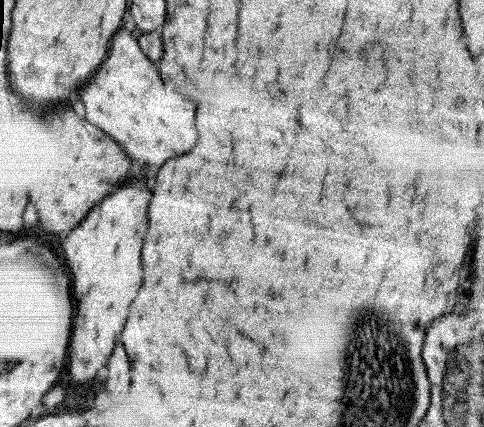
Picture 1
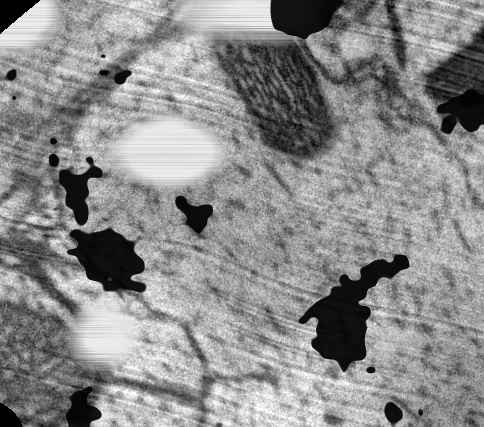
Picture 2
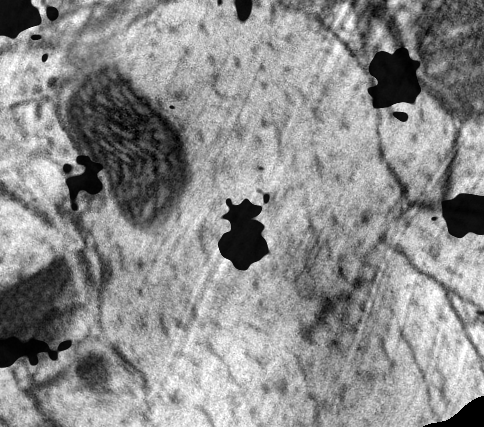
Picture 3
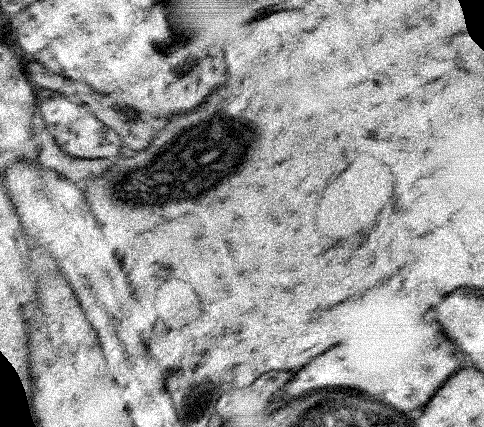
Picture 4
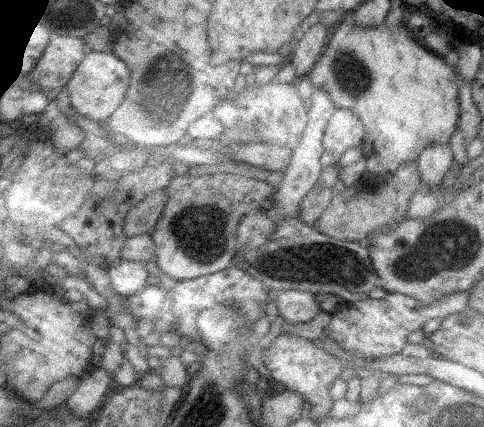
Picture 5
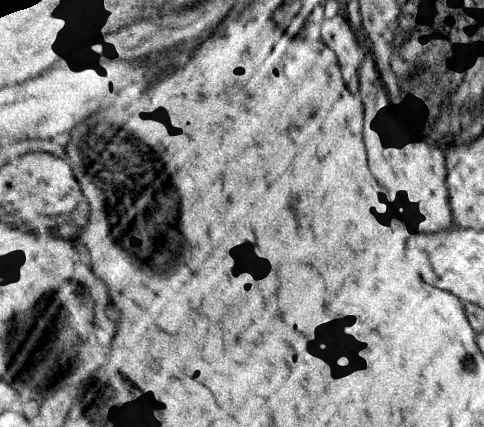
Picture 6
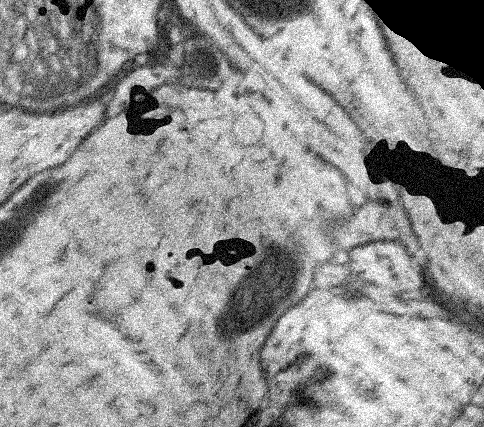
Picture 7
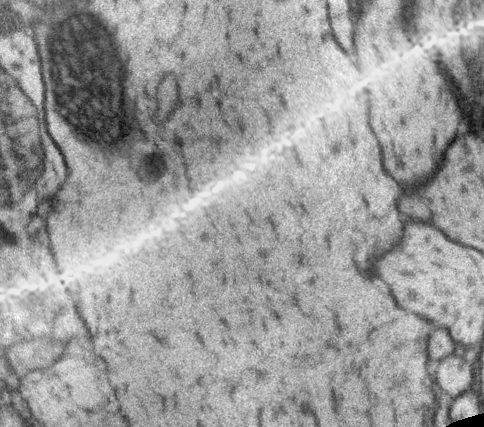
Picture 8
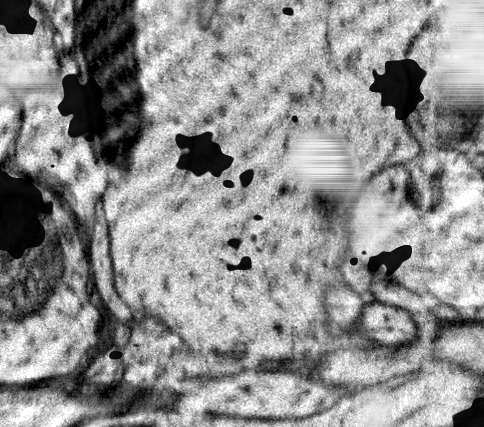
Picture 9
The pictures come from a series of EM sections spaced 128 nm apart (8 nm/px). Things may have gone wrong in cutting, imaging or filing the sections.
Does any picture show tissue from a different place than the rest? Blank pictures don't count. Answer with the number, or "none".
5

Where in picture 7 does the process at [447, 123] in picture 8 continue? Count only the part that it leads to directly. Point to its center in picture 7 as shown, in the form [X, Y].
[16, 147]

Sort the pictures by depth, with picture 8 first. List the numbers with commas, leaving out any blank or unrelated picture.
8, 1, 2, 3, 6, 4, 7, 9

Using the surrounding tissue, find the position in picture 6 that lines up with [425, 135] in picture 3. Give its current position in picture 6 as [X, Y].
[412, 159]

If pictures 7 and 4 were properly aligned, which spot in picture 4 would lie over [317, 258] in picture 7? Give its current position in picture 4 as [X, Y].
[153, 162]

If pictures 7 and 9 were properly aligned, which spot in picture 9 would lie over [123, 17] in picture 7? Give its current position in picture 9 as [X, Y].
[53, 329]

